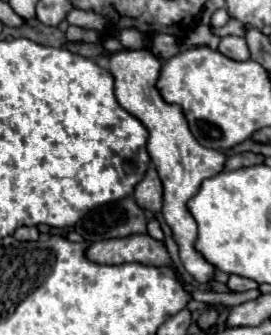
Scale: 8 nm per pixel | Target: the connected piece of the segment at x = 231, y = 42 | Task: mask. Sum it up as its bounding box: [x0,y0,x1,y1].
[218,35,250,61]

